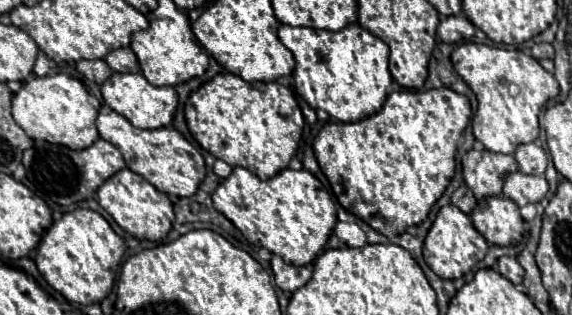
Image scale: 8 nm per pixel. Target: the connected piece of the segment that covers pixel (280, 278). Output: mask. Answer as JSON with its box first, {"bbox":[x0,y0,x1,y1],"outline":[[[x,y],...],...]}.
{"bbox":[272,256,312,292],"outline":[[[272,256],[272,272],[278,288],[282,288],[284,292],[296,292],[312,276],[310,268],[286,264],[280,256]]]}

